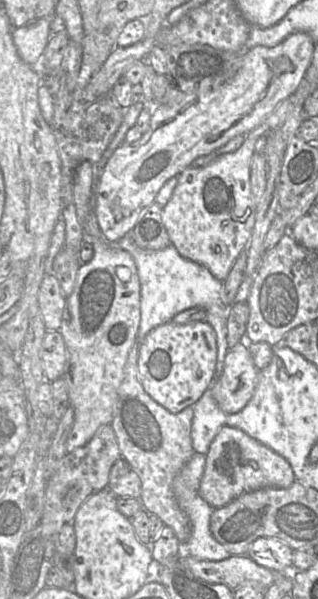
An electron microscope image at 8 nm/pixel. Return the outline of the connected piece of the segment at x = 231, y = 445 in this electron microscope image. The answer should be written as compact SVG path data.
M236 427L220 428L205 457L199 495L213 509L225 506L244 493L268 487L288 488L296 481L285 458Z

